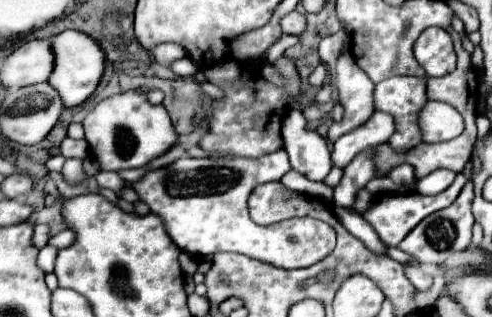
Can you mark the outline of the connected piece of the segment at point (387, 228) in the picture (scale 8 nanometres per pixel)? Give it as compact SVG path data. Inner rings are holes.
M457 175L455 183L451 187L447 187L445 191L441 191L439 195L421 195L417 191L409 191L409 193L379 193L379 195L375 195L375 201L371 203L371 207L363 213L363 219L373 225L373 229L379 233L381 239L385 239L387 245L399 245L403 241L403 237L421 219L425 219L427 215L431 215L431 213L435 213L439 209L449 207L457 199L457 195L461 193L465 183L467 183L467 177L465 175Z

